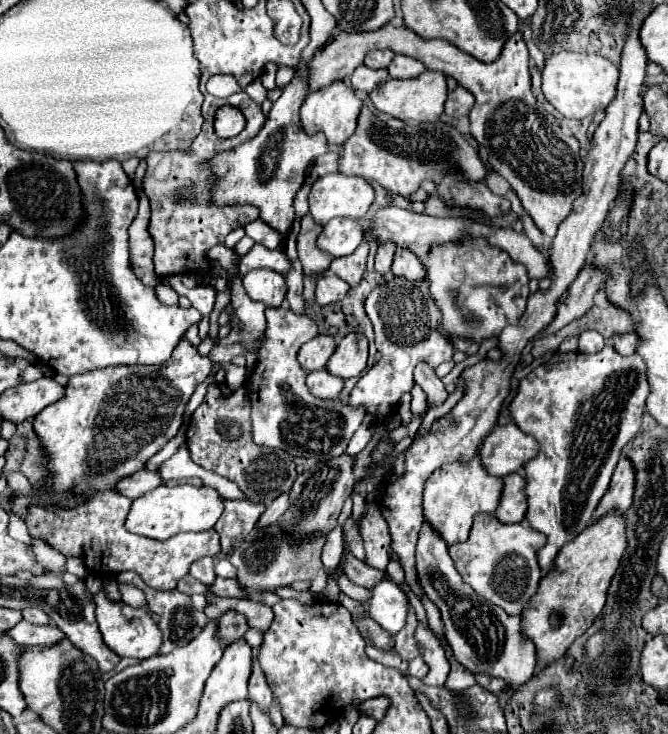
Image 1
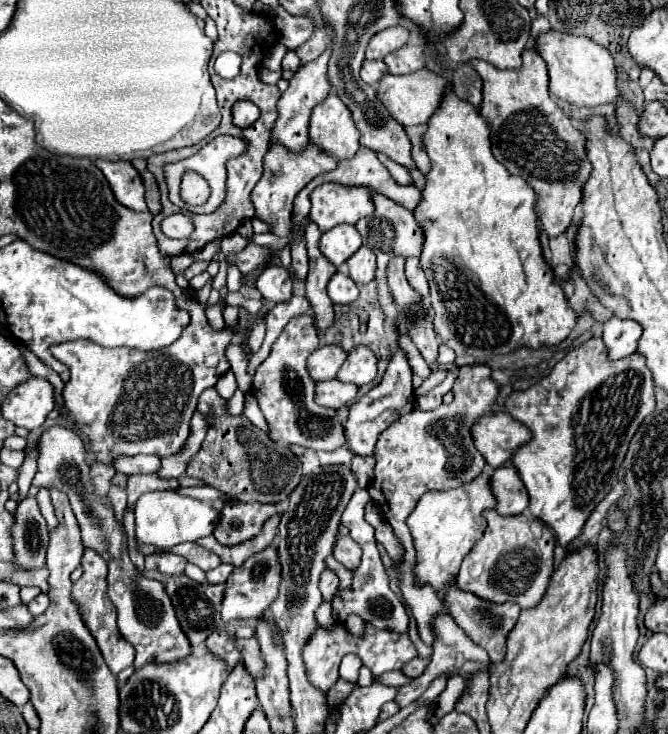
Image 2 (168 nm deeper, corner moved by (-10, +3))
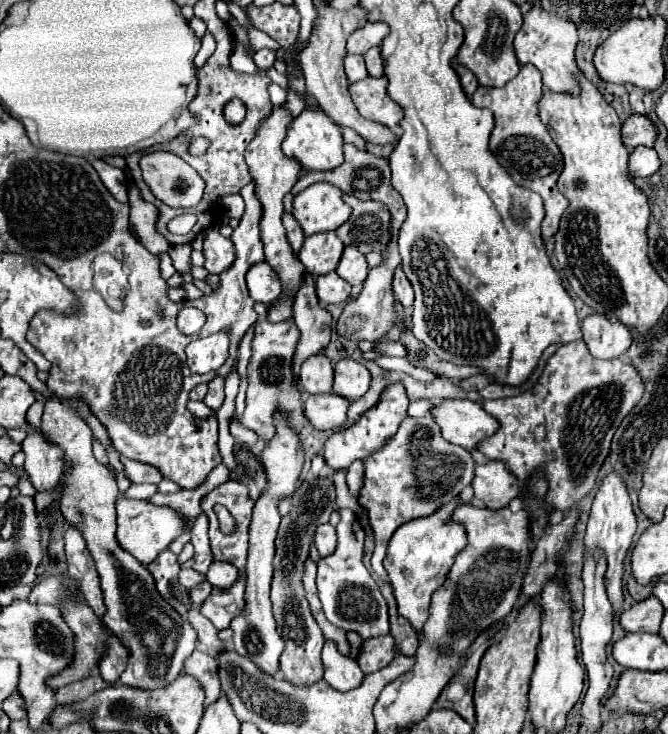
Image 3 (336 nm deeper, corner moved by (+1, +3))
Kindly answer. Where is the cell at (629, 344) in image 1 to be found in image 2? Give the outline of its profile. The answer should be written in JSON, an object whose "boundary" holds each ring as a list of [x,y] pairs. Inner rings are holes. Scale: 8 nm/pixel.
{"boundary":[[[607,320],[603,324],[603,342],[609,348],[611,360],[619,360],[635,353],[641,334],[641,326],[633,320]]]}

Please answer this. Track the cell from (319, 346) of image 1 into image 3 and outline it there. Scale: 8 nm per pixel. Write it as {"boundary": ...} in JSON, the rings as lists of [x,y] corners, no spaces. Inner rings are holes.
{"boundary":[[[316,354],[302,364],[300,384],[308,394],[326,394],[332,392],[334,378],[334,362],[324,354]]]}

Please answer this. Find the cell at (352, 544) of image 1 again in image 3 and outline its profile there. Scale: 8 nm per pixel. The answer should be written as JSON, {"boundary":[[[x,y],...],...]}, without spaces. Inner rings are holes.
{"boundary":[[[340,510],[342,520],[336,526],[338,532],[338,546],[336,552],[318,560],[318,592],[324,606],[326,618],[346,632],[356,632],[360,638],[374,638],[384,636],[390,632],[388,626],[388,606],[386,600],[374,582],[372,574],[366,570],[362,556],[364,556],[364,530],[356,520],[352,510]]]}

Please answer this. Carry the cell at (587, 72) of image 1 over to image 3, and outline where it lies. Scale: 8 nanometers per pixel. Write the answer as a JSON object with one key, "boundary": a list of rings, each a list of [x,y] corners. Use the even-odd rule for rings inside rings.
{"boundary":[[[532,6],[530,12],[524,14],[524,24],[514,38],[514,50],[520,64],[536,66],[542,74],[544,88],[552,92],[570,92],[570,94],[578,94],[578,82],[574,80],[574,74],[578,72],[578,66],[574,62],[576,44],[578,44],[578,32],[574,22],[564,20],[558,14],[544,10],[542,6]]]}

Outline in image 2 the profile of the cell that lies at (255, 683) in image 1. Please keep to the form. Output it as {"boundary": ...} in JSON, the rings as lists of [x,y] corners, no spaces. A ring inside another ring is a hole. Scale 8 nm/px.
{"boundary":[[[249,638],[249,640],[237,640],[237,648],[241,648],[243,652],[243,664],[247,668],[249,674],[253,674],[253,678],[263,678],[263,654],[259,650],[259,640],[257,638]]]}

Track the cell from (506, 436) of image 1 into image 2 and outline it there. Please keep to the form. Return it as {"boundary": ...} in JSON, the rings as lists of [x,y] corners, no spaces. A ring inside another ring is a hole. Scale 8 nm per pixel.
{"boundary":[[[497,412],[491,418],[481,418],[471,432],[475,448],[491,468],[499,468],[509,462],[513,452],[533,438],[529,428],[505,412]]]}

